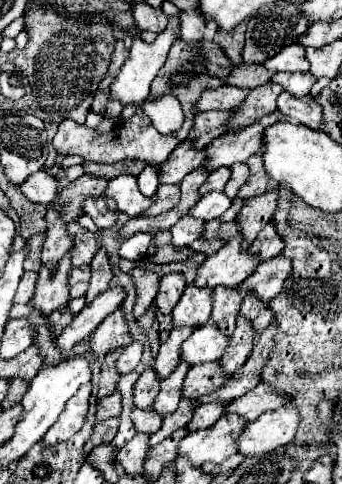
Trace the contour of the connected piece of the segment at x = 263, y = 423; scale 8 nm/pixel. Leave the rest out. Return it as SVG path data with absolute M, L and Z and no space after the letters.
M287 403L275 411L267 411L255 421L247 423L239 443L239 453L243 455L263 455L277 447L285 447L293 441L295 431L301 423L301 415L295 405Z

